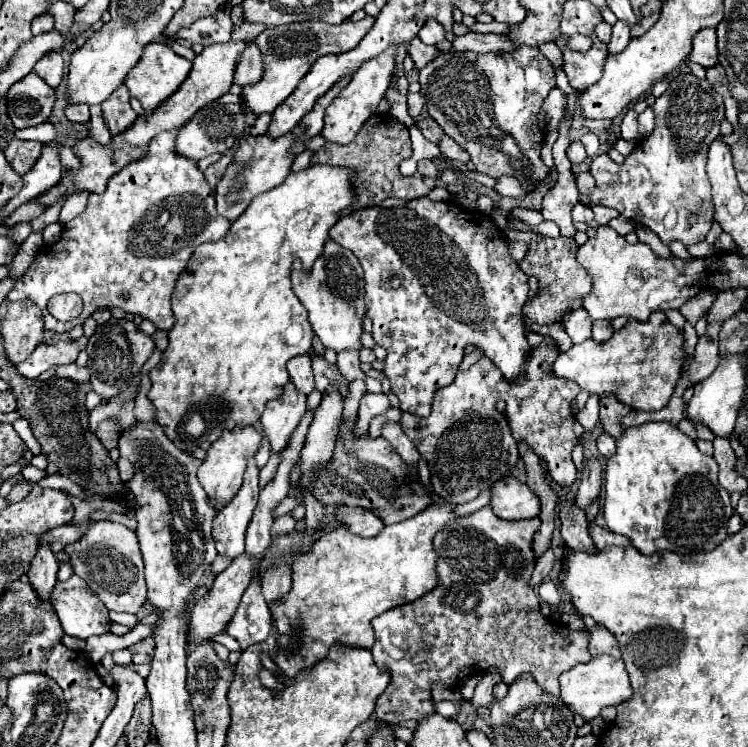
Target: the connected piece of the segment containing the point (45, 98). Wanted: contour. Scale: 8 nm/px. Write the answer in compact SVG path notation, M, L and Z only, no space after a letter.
M34 72L18 80L8 92L8 116L16 128L28 128L42 124L54 106L54 88L48 88Z

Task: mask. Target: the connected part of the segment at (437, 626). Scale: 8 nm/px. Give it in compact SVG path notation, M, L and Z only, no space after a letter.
M484 506L468 516L450 520L444 524L444 528L440 528L440 532L434 536L438 586L424 594L418 602L386 610L372 620L376 632L376 644L372 648L374 662L380 670L388 670L390 674L390 684L376 702L374 716L378 720L396 726L402 720L420 720L420 716L432 714L434 706L430 702L430 686L438 682L444 686L454 686L460 680L478 674L470 670L496 668L506 684L512 684L520 674L530 672L544 690L558 696L558 676L564 670L592 658L588 656L588 630L568 632L564 626L546 620L540 614L536 590L528 586L536 564L532 536L536 534L538 526L538 518L510 522L496 518L492 508Z

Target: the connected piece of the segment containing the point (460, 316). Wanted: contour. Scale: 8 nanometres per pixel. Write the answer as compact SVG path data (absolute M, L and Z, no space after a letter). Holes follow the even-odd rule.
M388 198L380 206L362 208L362 210L352 212L350 216L340 218L330 228L330 238L334 242L338 242L340 246L352 250L358 256L362 268L364 268L364 280L366 280L366 316L374 324L372 326L372 338L374 338L374 342L378 346L386 348L384 374L386 374L386 378L392 384L392 392L400 400L400 410L402 412L410 412L410 414L416 414L416 416L428 416L430 414L430 406L432 406L432 398L434 398L436 390L448 386L454 380L454 376L458 372L458 366L462 362L462 356L464 356L464 348L468 344L474 344L474 346L484 348L486 350L486 356L502 370L502 374L504 374L506 380L512 380L512 378L516 378L522 372L524 362L526 362L526 354L530 352L530 346L528 346L526 336L524 336L526 326L522 324L522 306L524 306L524 302L528 298L528 276L520 270L520 266L510 256L510 252L508 252L508 240L504 240L504 232L494 224L494 220L490 216L482 214L482 220L480 220L480 218L476 218L472 214L464 214L454 204L448 204L448 202L432 202L430 198L416 198L416 200ZM394 276L402 278L402 286L396 288L396 290L390 286L390 280Z

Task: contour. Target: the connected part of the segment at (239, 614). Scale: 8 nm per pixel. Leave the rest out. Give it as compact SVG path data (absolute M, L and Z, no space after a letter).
M256 566L254 580L250 582L250 588L244 592L240 606L238 606L232 622L226 628L226 634L236 638L240 642L242 650L246 650L248 646L264 642L268 638L268 632L272 628L270 624L272 624L270 610L262 596L260 570Z

